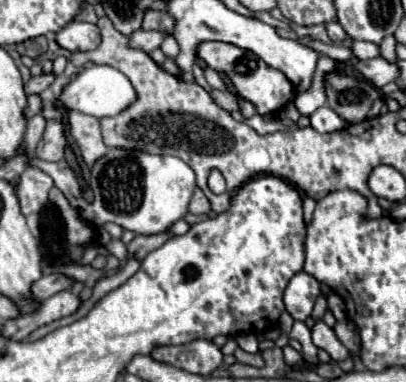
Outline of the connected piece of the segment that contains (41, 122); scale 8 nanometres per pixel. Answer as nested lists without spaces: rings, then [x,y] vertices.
[[[41,114],[33,116],[33,118],[27,122],[25,144],[27,144],[29,156],[35,156],[35,144],[41,140],[41,136],[43,136],[43,130],[45,130],[45,118],[43,118]]]

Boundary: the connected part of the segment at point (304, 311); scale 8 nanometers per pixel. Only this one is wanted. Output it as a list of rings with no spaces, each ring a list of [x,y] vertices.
[[[299,272],[289,280],[283,294],[283,302],[285,302],[287,312],[295,320],[307,320],[313,310],[313,302],[319,294],[321,294],[319,282],[307,272]]]

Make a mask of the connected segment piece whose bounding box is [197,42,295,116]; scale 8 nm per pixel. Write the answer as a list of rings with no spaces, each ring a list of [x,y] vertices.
[[[201,42],[197,46],[197,58],[201,58],[209,68],[213,68],[217,72],[225,72],[229,76],[229,80],[233,82],[237,94],[243,100],[249,100],[261,116],[279,112],[285,108],[285,104],[293,102],[295,99],[293,84],[285,78],[285,74],[281,70],[267,66],[261,58],[257,58],[249,50],[241,50],[239,46],[225,44],[225,42]]]

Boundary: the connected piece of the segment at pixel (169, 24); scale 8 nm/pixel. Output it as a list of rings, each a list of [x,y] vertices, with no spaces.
[[[147,10],[143,18],[143,28],[145,30],[163,30],[163,32],[173,32],[173,16],[165,10]]]

